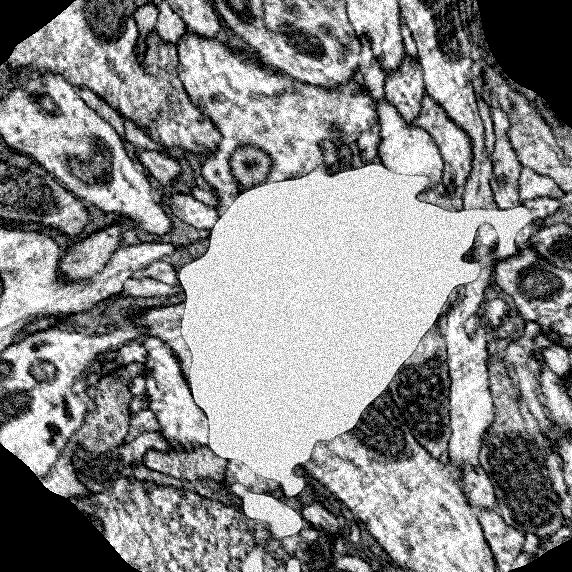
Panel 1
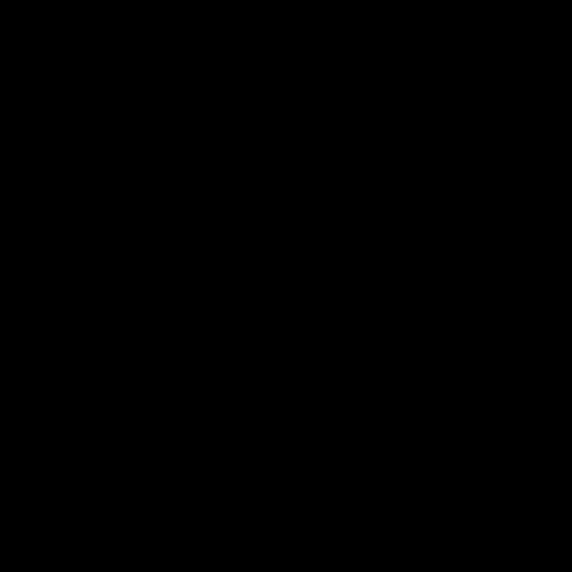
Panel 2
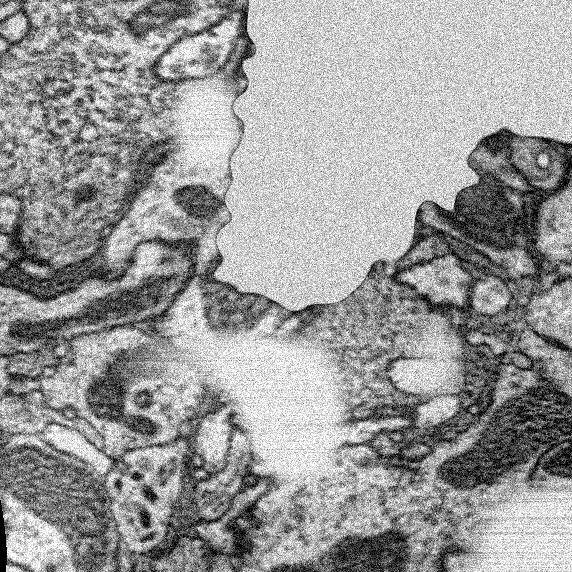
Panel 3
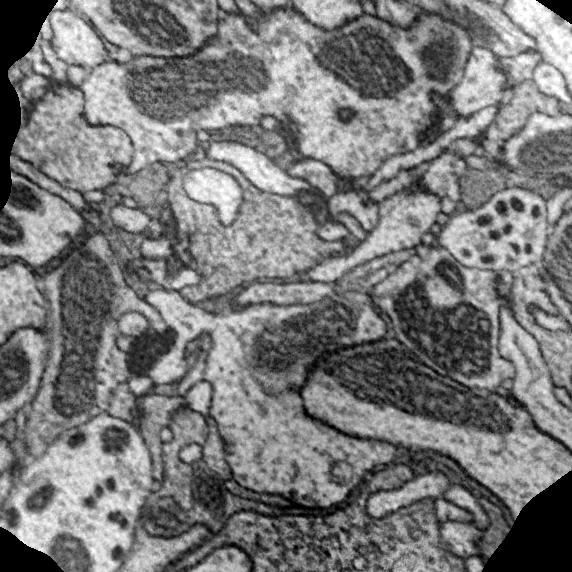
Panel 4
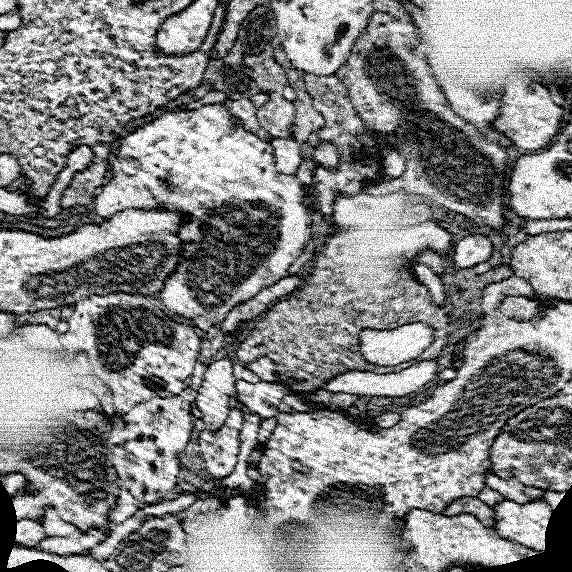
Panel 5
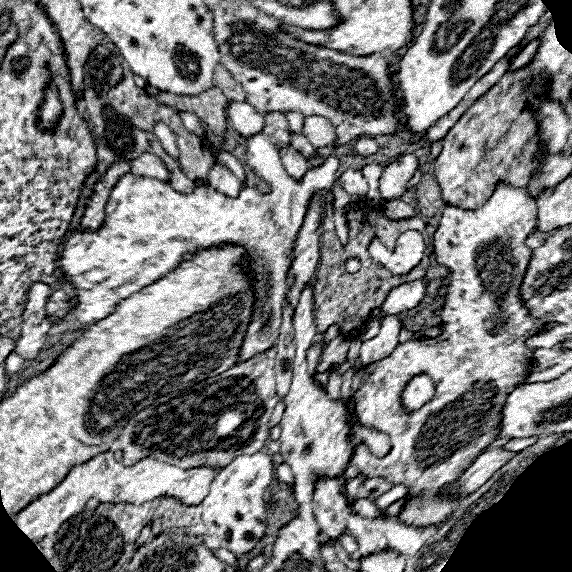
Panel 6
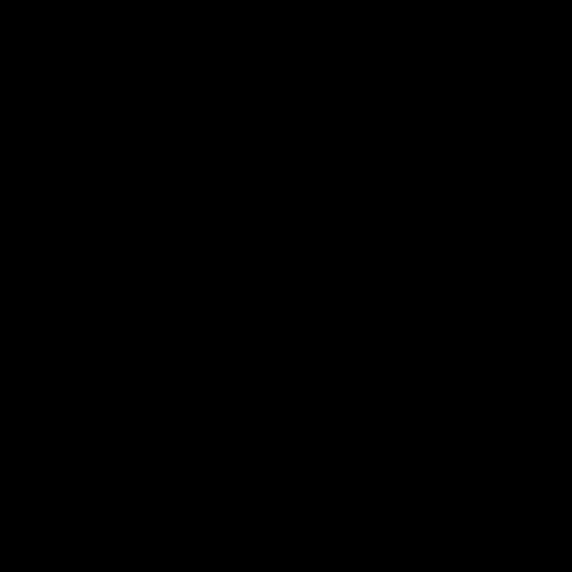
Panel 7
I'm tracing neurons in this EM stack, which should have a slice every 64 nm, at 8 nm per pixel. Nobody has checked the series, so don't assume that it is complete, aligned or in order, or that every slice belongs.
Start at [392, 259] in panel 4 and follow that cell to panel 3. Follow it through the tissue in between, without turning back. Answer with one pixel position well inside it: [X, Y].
[142, 491]

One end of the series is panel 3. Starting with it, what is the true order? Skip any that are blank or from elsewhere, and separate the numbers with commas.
3, 5, 4, 6, 1

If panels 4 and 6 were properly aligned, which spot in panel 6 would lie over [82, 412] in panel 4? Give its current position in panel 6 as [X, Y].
[224, 42]

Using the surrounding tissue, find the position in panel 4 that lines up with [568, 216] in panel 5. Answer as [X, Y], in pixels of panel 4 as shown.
[31, 183]

